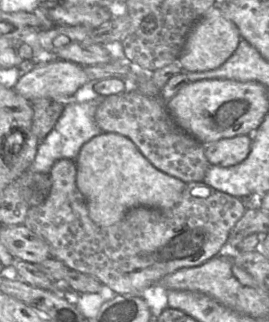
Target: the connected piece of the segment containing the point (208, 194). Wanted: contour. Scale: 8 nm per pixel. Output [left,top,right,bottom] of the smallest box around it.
[24,158,247,295]

